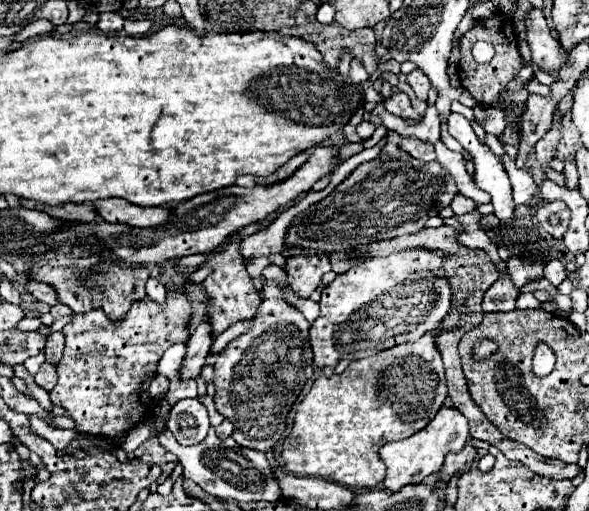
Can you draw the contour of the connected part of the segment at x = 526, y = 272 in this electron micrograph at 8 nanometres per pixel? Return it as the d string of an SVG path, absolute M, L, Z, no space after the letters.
M511 257L511 259L507 261L507 267L509 267L509 273L511 273L511 279L513 279L515 287L521 287L521 285L525 285L525 283L531 281L531 279L543 277L543 265L527 267L527 265L521 263L521 259L517 259L517 257Z

